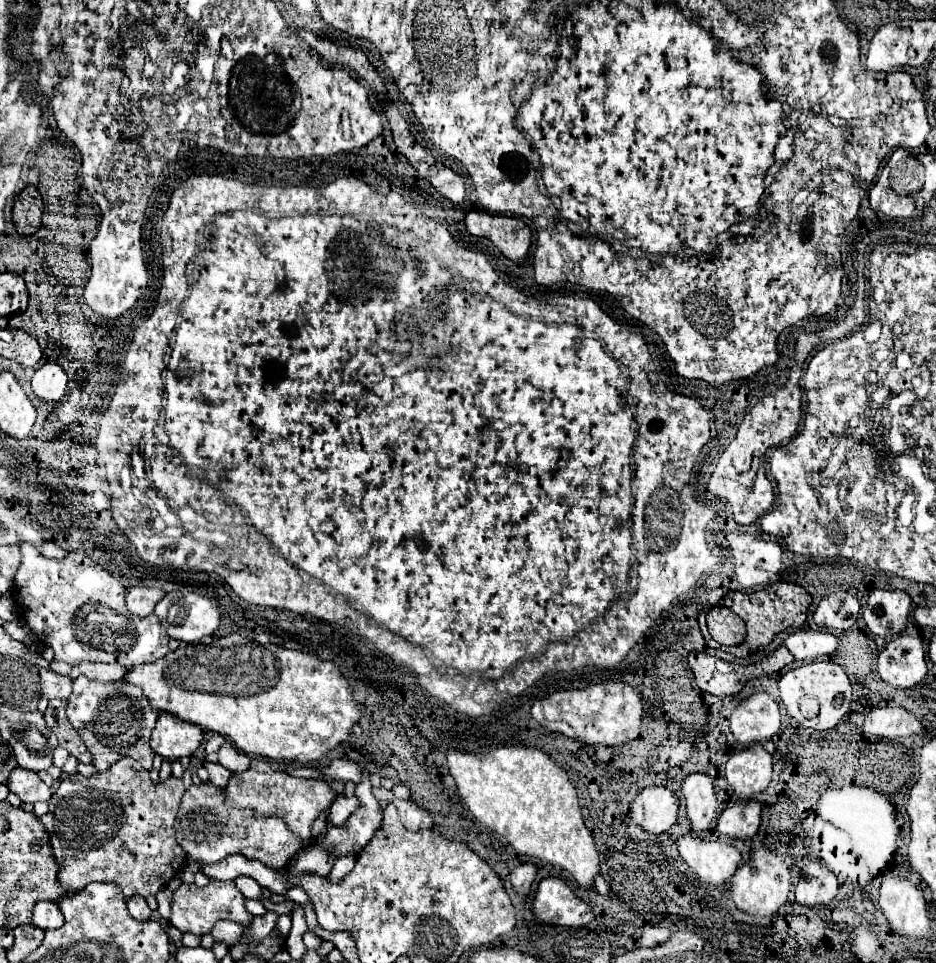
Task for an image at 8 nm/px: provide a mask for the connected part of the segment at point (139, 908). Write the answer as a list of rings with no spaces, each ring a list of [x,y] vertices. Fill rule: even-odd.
[[[132,895],[128,899],[128,911],[138,921],[148,921],[150,915],[152,915],[152,911],[150,911],[150,907],[148,907],[148,903],[142,895]]]

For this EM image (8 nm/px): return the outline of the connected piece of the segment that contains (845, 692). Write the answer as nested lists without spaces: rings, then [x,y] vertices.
[[[814,661],[782,675],[780,699],[792,719],[804,729],[824,731],[824,735],[836,735],[838,723],[848,715],[852,703],[852,683],[844,669],[834,661]]]

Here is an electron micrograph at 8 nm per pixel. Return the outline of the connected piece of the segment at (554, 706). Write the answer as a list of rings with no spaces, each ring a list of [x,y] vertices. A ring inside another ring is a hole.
[[[606,681],[590,685],[588,689],[561,689],[546,695],[532,707],[532,717],[550,731],[558,731],[572,739],[582,739],[590,745],[620,745],[640,736],[642,701],[628,683]]]

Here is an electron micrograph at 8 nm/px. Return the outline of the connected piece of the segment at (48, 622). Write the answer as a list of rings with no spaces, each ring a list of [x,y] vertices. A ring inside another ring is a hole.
[[[20,545],[22,561],[14,577],[16,607],[34,635],[52,647],[54,659],[64,663],[122,663],[136,667],[168,655],[168,635],[152,613],[138,617],[126,609],[126,587],[94,563],[84,551],[72,551],[64,559],[48,559],[36,547]]]

